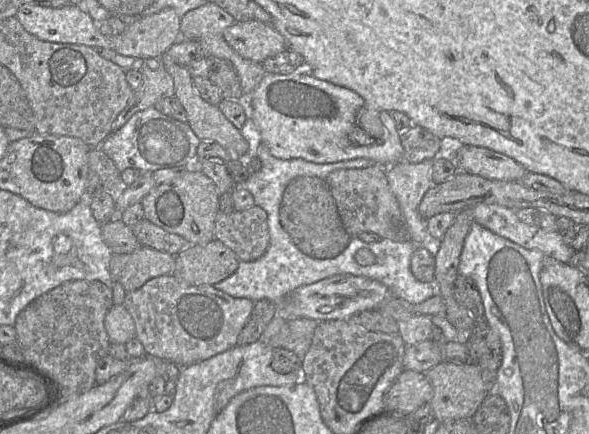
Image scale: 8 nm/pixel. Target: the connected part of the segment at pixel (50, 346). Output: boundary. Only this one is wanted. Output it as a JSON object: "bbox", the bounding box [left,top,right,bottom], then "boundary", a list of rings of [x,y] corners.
{"bbox":[16,280,114,408],"boundary":[[[76,280],[66,282],[31,302],[16,318],[16,342],[23,351],[25,361],[43,371],[49,378],[57,408],[66,399],[74,398],[96,386],[96,367],[100,359],[109,354],[110,339],[104,320],[114,305],[113,289],[99,281]]]}

